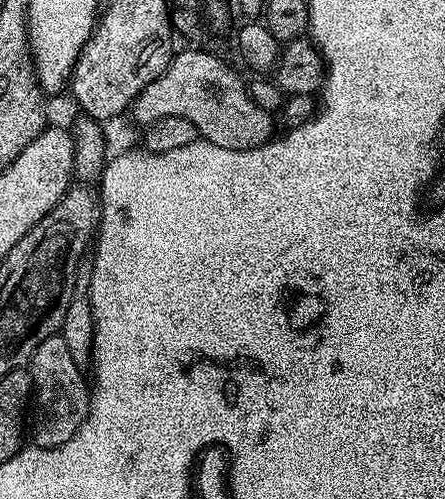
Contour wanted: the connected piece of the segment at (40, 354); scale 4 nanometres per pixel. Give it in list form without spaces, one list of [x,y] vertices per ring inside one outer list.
[[[59,334],[47,337],[29,359],[27,369],[33,379],[31,397],[31,426],[33,422],[32,443],[38,448],[54,448],[75,430],[87,418],[89,413],[90,385],[87,376],[81,373],[82,365],[73,357],[67,342]]]

